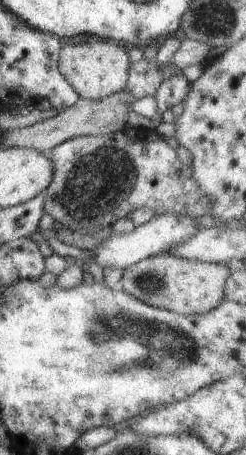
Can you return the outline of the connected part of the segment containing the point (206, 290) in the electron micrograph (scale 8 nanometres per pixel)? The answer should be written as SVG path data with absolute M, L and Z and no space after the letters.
M159 253L124 270L118 288L140 302L179 315L199 315L224 299L224 283L229 270L223 263L201 263Z

